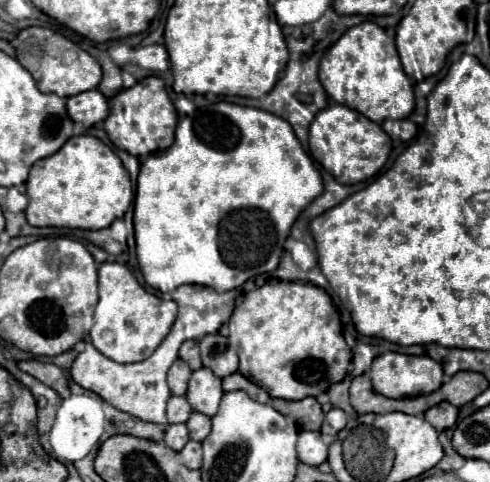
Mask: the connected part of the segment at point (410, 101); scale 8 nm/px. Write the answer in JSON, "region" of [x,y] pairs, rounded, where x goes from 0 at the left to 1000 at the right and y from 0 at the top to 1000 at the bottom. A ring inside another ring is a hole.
{"region":[[[739,46],[710,58],[698,79],[653,124],[653,170],[669,199],[767,257],[784,249],[833,245],[845,228],[845,187],[837,162],[816,137],[804,83],[763,46]]]}

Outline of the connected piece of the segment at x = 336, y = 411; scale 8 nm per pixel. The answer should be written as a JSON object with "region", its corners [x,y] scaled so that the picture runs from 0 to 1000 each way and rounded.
{"region":[[[678,846],[678,851],[665,859],[653,896],[665,900],[665,905],[686,905],[686,900],[706,884],[706,876],[710,876],[706,855],[694,851],[694,846]]]}

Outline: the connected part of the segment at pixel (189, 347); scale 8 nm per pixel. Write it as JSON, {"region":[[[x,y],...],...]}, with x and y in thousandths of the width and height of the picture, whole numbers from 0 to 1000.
{"region":[[[380,705],[380,710],[367,718],[363,739],[367,739],[376,751],[384,751],[384,759],[388,759],[392,768],[412,763],[408,730],[404,730],[404,710],[400,710],[400,705]]]}

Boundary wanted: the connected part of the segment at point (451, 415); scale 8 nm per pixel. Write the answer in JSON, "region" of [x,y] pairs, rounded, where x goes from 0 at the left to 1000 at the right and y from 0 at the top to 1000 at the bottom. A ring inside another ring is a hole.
{"region":[[[902,834],[902,838],[886,842],[886,846],[878,846],[878,851],[865,859],[865,867],[869,867],[894,896],[902,896],[902,892],[922,888],[922,884],[931,880],[935,846],[922,842],[922,838],[914,838],[914,834]]]}

